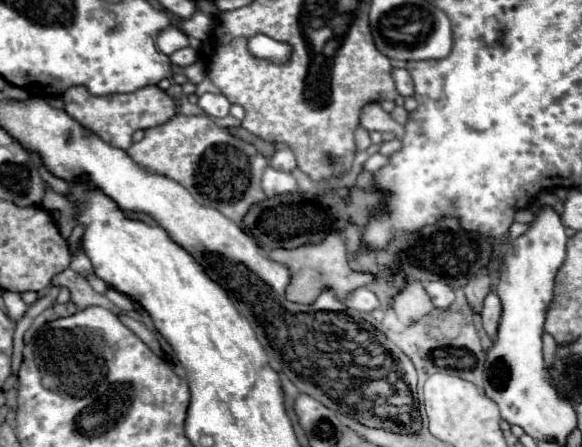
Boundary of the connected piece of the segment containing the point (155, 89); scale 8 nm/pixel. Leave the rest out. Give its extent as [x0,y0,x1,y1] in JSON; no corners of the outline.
[65,86,179,150]

